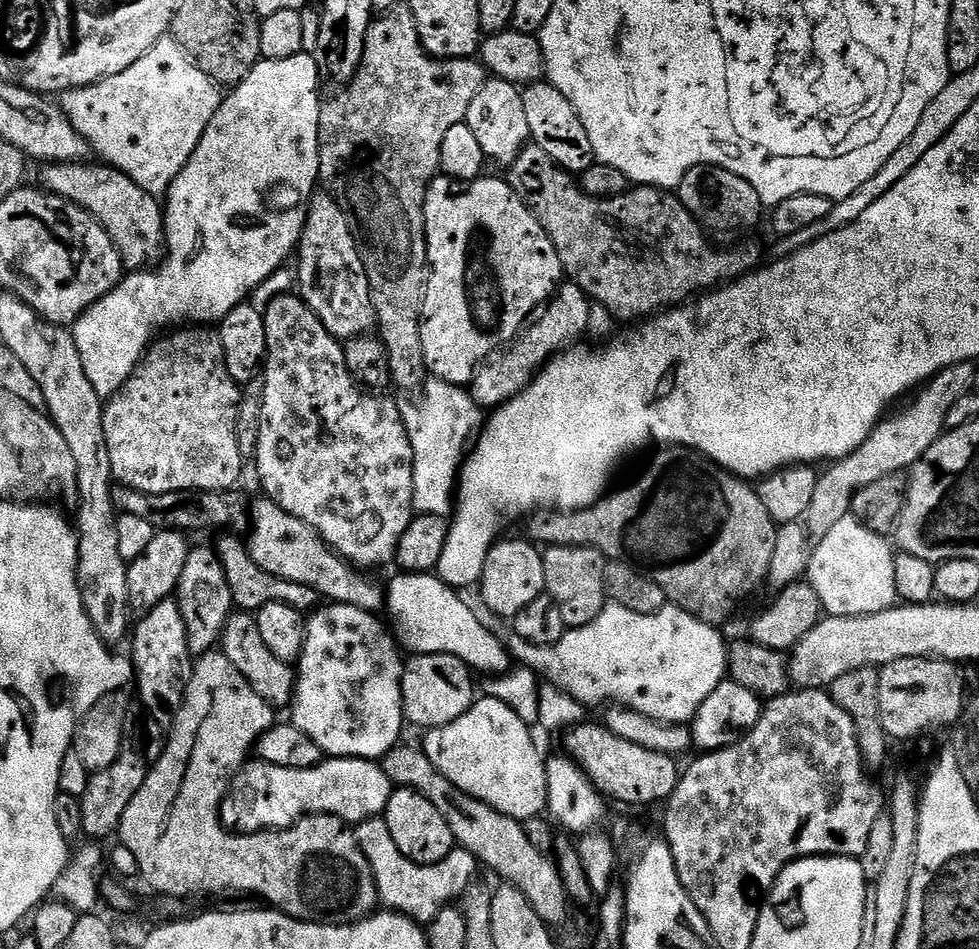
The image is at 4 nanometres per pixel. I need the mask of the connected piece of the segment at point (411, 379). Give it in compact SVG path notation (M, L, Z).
M395 6L383 14L377 15L368 27L364 53L360 68L354 74L354 78L346 86L348 92L345 96L336 96L333 100L325 99L320 106L320 179L319 183L334 197L338 206L346 214L350 222L350 230L356 239L356 245L362 257L362 266L366 266L366 278L370 278L370 298L374 302L376 311L376 328L379 339L383 340L388 351L388 365L392 375L391 383L397 384L404 392L415 393L424 387L426 377L429 375L426 366L426 358L422 354L422 334L420 333L420 320L424 316L424 299L428 289L428 239L424 229L424 207L426 206L426 194L432 181L440 172L440 159L442 158L442 142L446 138L450 126L458 126L468 119L470 102L474 102L474 94L482 90L486 73L484 65L479 59L469 58L466 60L438 60L430 56L422 46L420 35L414 22L414 14L406 6Z

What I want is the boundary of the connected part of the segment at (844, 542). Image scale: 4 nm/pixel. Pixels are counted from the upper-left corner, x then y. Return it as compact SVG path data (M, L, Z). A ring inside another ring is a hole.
M855 516L842 518L826 534L808 567L809 584L818 590L829 616L869 616L893 607L898 597L894 586L894 548L879 532L870 530Z

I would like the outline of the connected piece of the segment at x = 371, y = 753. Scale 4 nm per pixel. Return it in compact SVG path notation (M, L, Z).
M331 602L317 607L307 617L304 649L296 673L296 695L290 705L290 720L298 730L302 730L302 734L314 738L321 753L329 757L349 756L355 760L379 761L391 748L401 743L400 731L406 728L402 702L405 661L400 660L401 649L385 621L383 624L380 618L349 604Z

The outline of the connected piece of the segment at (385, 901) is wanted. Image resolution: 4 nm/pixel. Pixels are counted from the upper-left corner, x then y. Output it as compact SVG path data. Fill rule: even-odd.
M384 819L364 820L355 829L355 833L362 846L362 854L366 854L370 870L376 879L380 904L385 909L407 916L421 926L431 922L438 910L455 905L477 879L478 862L474 854L470 854L465 848L453 848L452 852L446 854L446 858L442 858L442 862L437 864L415 864L402 854L402 850L398 850L394 838L390 838L390 830Z

